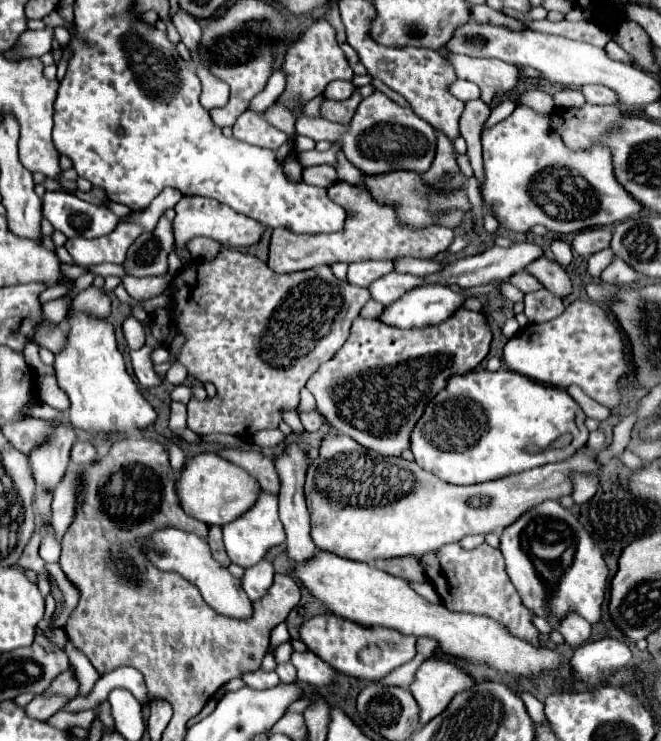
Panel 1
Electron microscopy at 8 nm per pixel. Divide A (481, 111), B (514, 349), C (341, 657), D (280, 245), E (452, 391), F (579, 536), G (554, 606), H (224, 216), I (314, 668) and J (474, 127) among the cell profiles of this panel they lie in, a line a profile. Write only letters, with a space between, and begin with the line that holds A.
A J
B
C
D
E
F G
H
I

